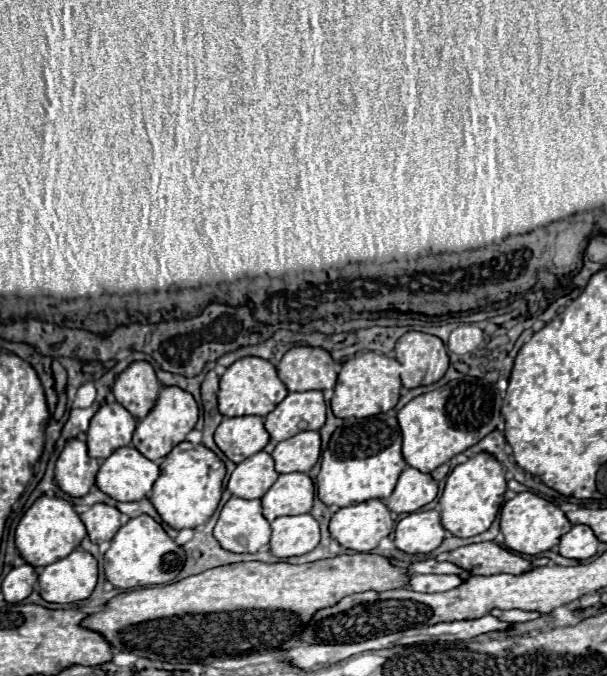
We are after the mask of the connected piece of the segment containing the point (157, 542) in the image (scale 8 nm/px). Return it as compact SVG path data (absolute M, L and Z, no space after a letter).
M140 515L128 519L110 541L110 549L104 555L104 573L116 589L128 591L138 587L174 583L184 567L184 561L184 549L168 537L162 525L156 523L150 515Z

